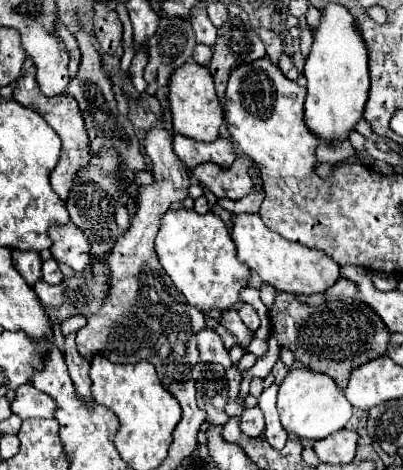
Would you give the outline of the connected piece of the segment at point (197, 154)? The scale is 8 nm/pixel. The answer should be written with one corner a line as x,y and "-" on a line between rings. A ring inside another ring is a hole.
174,134
172,148
174,148
174,154
190,170
204,162
214,162
220,168
230,168
236,158
230,140
224,140
224,138
218,138
216,142
196,142
196,140
184,138
180,134

